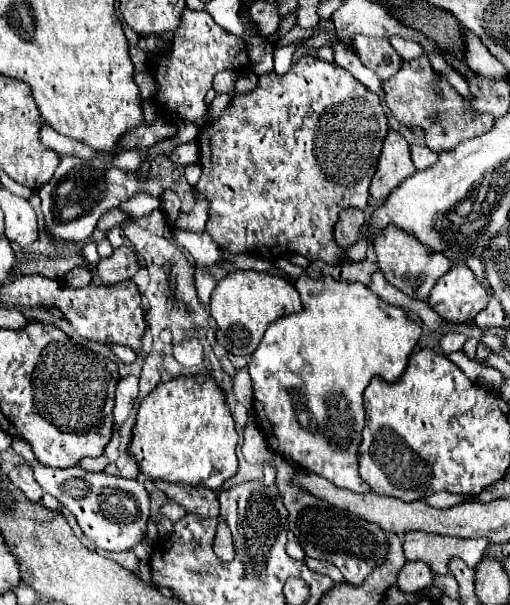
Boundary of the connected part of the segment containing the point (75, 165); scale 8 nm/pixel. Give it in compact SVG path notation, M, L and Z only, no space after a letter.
M98 154L92 160L76 160L76 156L66 156L64 160L60 160L52 180L48 180L48 184L44 184L38 192L42 198L42 212L48 222L48 232L58 240L86 242L104 212L108 212L110 208L118 208L120 202L128 200L138 192L160 198L164 186L158 178L146 178L140 182L136 178L136 172L122 172L112 166L108 156Z

